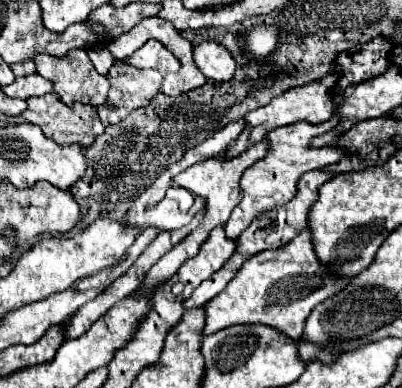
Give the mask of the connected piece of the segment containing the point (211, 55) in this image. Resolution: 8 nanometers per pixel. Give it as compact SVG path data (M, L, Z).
M203 42L193 48L197 68L215 82L227 82L235 74L235 60L223 44Z

